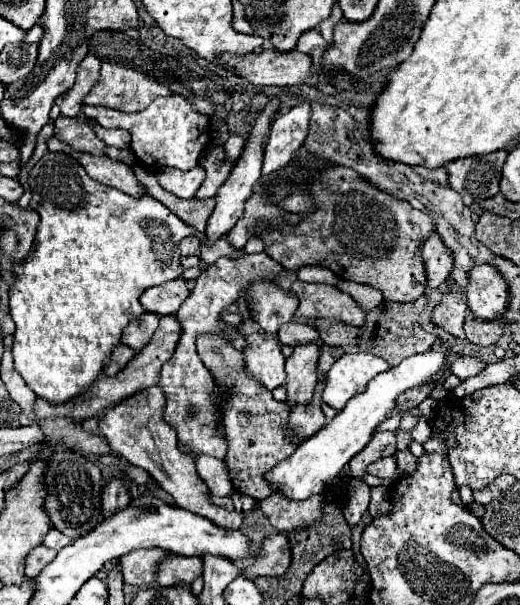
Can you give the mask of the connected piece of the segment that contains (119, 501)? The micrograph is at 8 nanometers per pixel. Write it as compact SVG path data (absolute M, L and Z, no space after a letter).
M111 479L103 489L103 515L111 517L129 505L131 497L121 479Z

